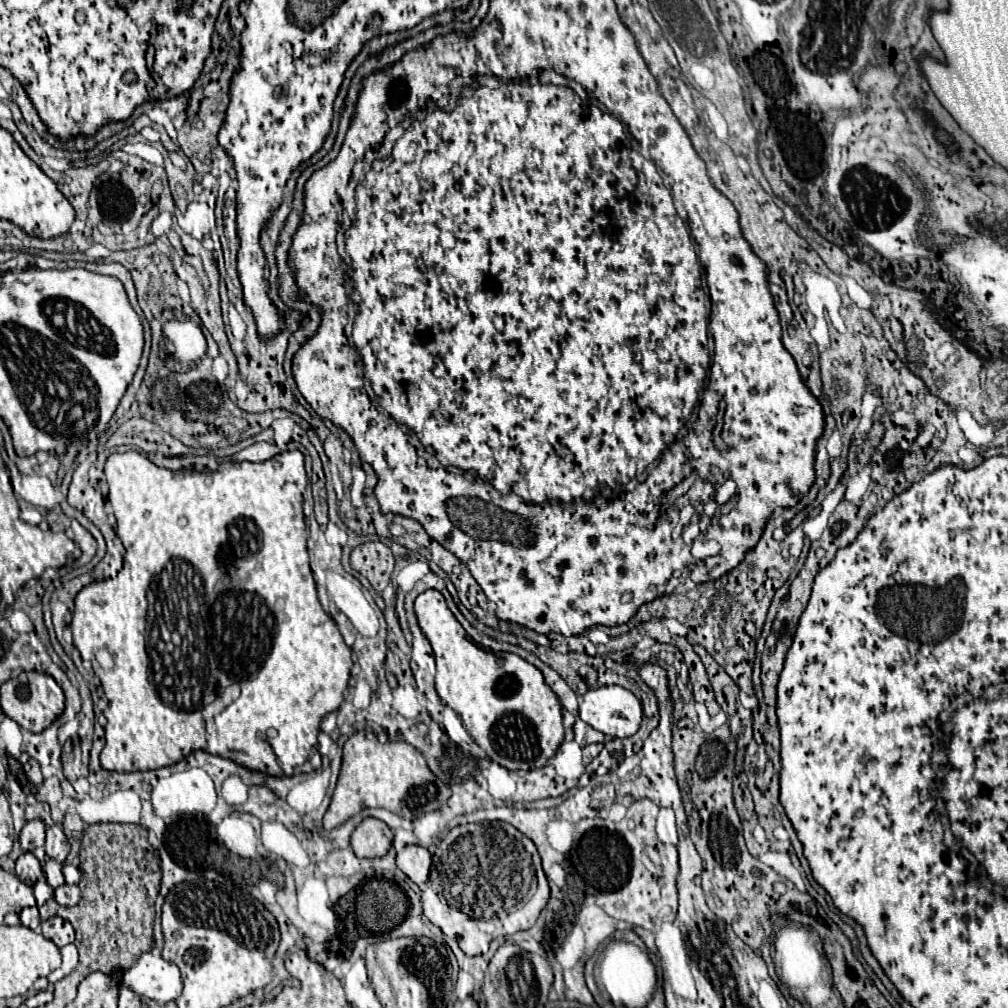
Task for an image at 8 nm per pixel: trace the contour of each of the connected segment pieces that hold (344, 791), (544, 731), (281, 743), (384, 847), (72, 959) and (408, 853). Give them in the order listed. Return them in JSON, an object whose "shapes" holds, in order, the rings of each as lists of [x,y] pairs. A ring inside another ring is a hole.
{"shapes":[[[[368,730],[354,732],[344,744],[340,776],[322,824],[324,830],[332,830],[366,806],[386,808],[398,816],[402,812],[406,820],[412,820],[426,812],[438,810],[450,798],[450,794],[448,784],[430,772],[424,756],[414,746],[406,742],[380,744]]],[[[438,590],[422,592],[414,602],[414,612],[424,636],[428,638],[434,650],[436,692],[442,698],[442,702],[448,704],[462,718],[464,728],[470,732],[476,744],[490,756],[490,760],[498,762],[508,770],[542,768],[556,754],[558,746],[564,740],[562,704],[558,696],[552,692],[552,688],[546,684],[542,672],[512,652],[490,652],[466,638],[464,628],[450,612],[444,596]]],[[[300,450],[282,452],[266,462],[222,462],[214,472],[192,472],[186,476],[178,476],[172,470],[156,466],[140,452],[124,452],[124,454],[110,454],[106,460],[104,472],[108,478],[108,501],[114,508],[114,516],[118,522],[116,534],[122,540],[126,553],[122,570],[114,580],[110,578],[102,582],[92,582],[78,592],[76,606],[72,612],[72,624],[70,624],[74,646],[80,650],[82,660],[92,662],[92,668],[100,678],[102,690],[108,698],[108,710],[104,712],[108,720],[106,746],[100,752],[100,766],[112,772],[156,770],[156,768],[180,762],[192,750],[204,750],[220,758],[228,758],[236,764],[242,764],[252,772],[264,772],[270,776],[292,776],[296,774],[298,766],[304,766],[304,772],[312,772],[320,768],[322,766],[320,756],[308,756],[308,752],[312,752],[312,748],[318,744],[320,720],[326,714],[338,710],[338,706],[344,700],[344,690],[348,688],[348,678],[352,668],[352,650],[346,646],[336,622],[322,610],[318,602],[316,582],[312,578],[309,564],[308,534],[302,507],[302,494],[308,486],[308,475],[304,470],[302,452]],[[98,648],[106,648],[114,656],[112,672],[106,672],[96,662]],[[232,684],[241,684],[238,698],[234,698],[234,702],[228,708],[224,708],[222,714],[212,716],[212,722],[210,722],[210,716],[204,714],[208,700],[214,700]],[[268,728],[276,728],[278,735],[268,740],[266,736]]],[[[364,818],[352,832],[352,850],[358,858],[386,856],[392,846],[392,830],[378,818]]],[[[68,944],[68,946],[60,948],[60,952],[62,952],[62,966],[48,976],[48,980],[50,980],[52,984],[58,982],[60,978],[68,976],[68,974],[76,968],[76,964],[78,964],[78,952],[76,952],[76,946],[74,946],[74,944]]],[[[406,846],[402,852],[396,856],[398,868],[418,886],[422,886],[428,880],[430,864],[432,864],[432,854],[422,848],[422,846]]]]}

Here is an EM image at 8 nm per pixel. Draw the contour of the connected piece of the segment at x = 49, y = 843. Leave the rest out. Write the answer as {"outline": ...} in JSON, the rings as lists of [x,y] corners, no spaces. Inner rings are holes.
{"outline":[[[48,824],[46,826],[46,844],[44,844],[44,848],[46,848],[46,854],[50,858],[54,858],[56,862],[62,864],[66,860],[66,856],[70,852],[70,844],[68,844],[66,834],[62,832],[62,828],[58,824]]]}

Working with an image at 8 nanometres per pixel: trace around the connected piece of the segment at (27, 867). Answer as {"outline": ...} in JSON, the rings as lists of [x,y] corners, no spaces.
{"outline":[[[24,852],[24,854],[16,860],[16,876],[18,876],[24,884],[28,884],[28,886],[32,886],[34,882],[38,882],[38,880],[44,878],[44,872],[42,872],[42,868],[40,868],[40,862],[38,862],[38,858],[36,858],[32,852]]]}

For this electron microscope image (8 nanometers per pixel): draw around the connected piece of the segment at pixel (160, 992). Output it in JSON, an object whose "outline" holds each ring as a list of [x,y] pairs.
{"outline":[[[146,952],[140,960],[122,976],[122,982],[138,996],[154,1000],[156,1004],[168,1004],[182,992],[180,970],[176,964],[166,962],[162,956]]]}

